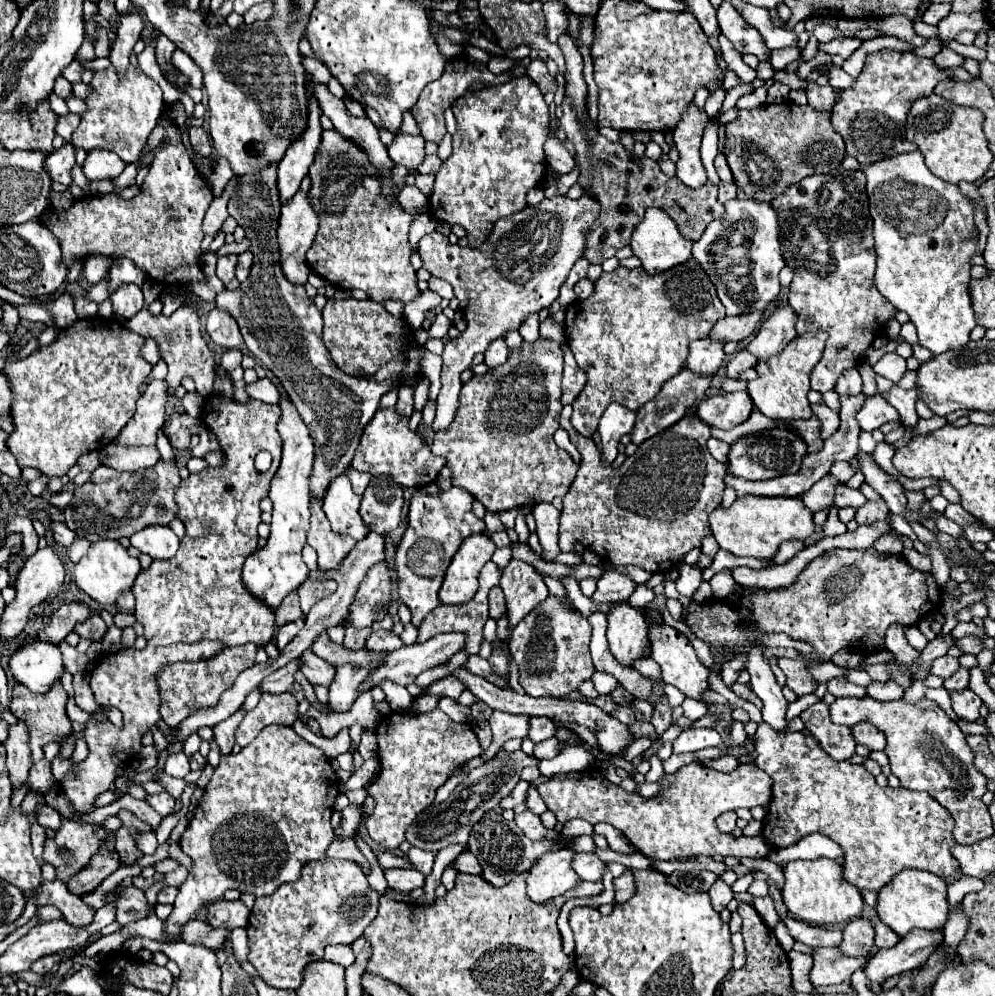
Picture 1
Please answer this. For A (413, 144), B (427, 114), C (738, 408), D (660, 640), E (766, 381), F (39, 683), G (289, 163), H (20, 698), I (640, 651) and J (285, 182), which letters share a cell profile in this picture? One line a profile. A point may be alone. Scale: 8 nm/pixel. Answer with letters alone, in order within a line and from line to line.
A
B
C
D
E
F
G J
H
I

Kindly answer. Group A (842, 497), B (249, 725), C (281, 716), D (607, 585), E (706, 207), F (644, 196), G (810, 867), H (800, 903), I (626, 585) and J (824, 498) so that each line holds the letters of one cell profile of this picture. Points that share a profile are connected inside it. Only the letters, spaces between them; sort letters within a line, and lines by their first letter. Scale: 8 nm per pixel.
A
B C
D I
E F
G H
J

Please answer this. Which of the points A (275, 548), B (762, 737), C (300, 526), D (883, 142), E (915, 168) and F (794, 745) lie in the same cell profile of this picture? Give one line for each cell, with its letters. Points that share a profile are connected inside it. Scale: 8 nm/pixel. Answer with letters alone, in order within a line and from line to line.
A C
B F
D
E

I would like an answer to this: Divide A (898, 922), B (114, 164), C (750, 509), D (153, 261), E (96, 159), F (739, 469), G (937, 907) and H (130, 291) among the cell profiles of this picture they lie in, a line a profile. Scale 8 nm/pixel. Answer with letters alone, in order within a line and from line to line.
A G
B E
C
D
F
H

